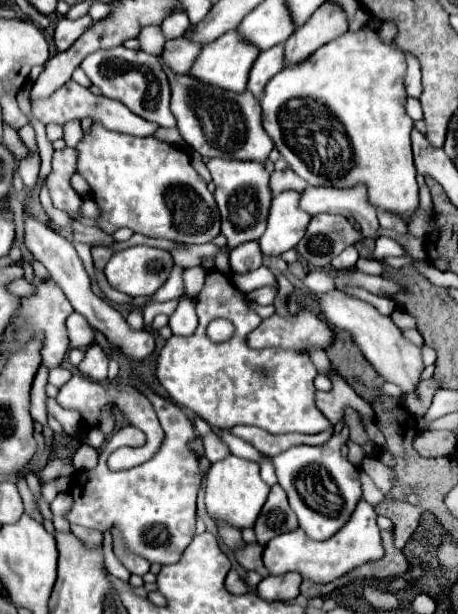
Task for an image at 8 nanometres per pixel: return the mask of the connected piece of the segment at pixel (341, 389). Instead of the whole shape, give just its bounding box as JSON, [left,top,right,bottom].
[316,379,354,425]

